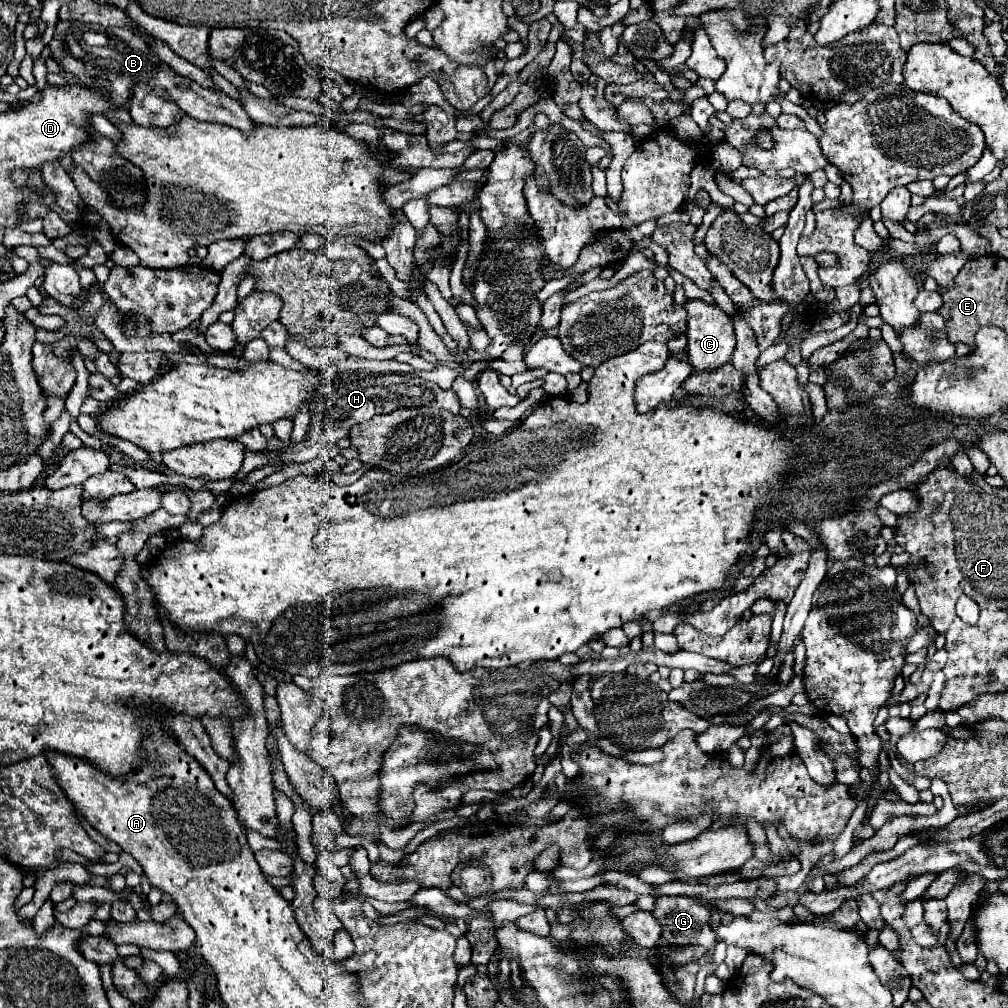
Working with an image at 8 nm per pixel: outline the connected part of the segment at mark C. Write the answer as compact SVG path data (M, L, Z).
M687 300L687 350L689 350L689 364L695 372L717 370L719 366L731 362L731 354L735 350L735 332L731 326L731 318L719 308L709 306L703 300Z

